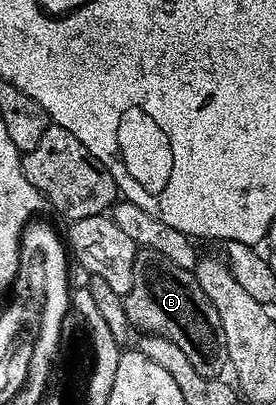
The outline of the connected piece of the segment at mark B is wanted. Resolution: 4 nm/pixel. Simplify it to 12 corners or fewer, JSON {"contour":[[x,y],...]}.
{"contour":[[139,249],[124,300],[202,377],[227,368],[220,315],[191,270]]}

